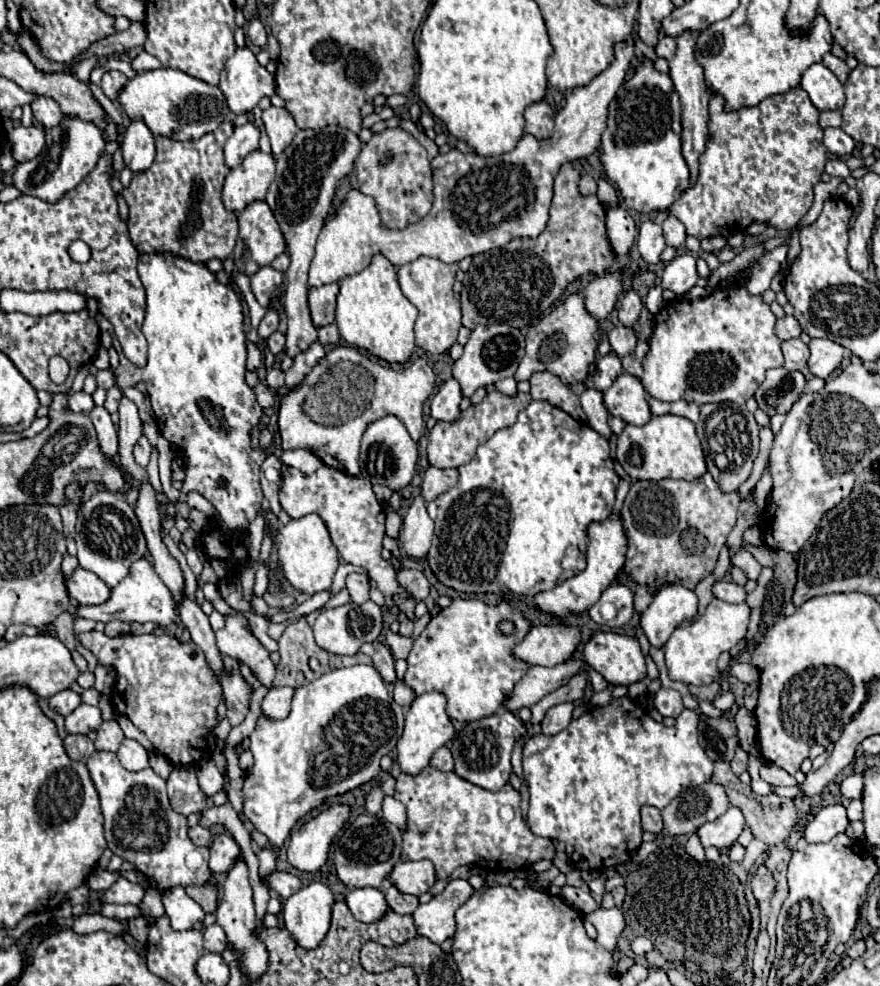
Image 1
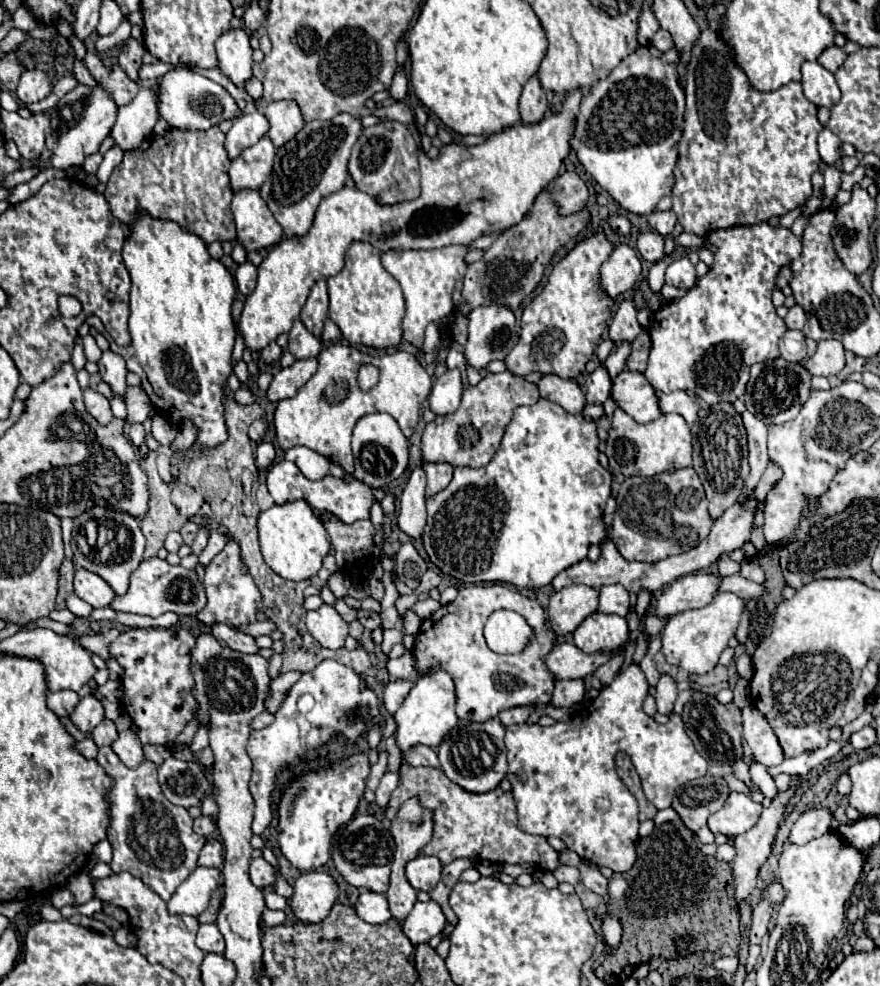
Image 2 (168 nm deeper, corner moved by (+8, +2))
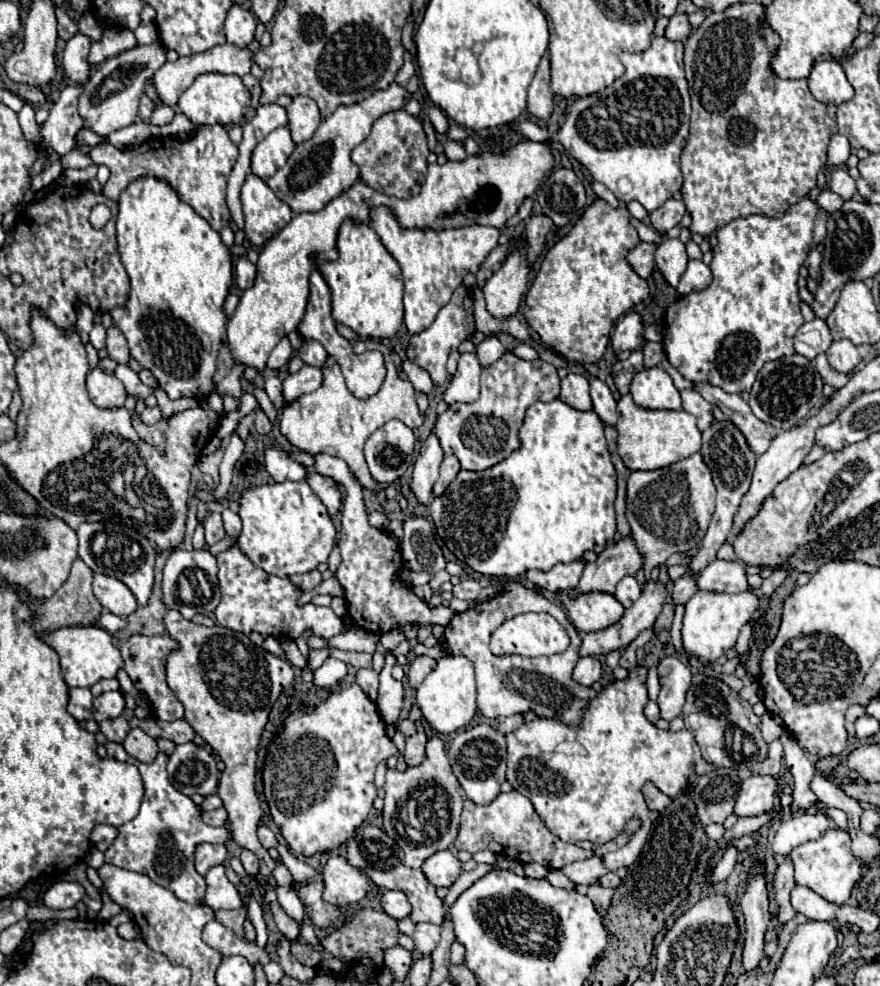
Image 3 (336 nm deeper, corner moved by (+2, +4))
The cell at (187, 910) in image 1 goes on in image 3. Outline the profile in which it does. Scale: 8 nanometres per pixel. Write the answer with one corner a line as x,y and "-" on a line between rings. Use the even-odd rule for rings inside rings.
213,866
213,868
205,874
205,882
207,882
207,890
205,890
205,896
203,896
203,904
207,904
207,906
213,908
213,910
239,908
239,906
241,906
239,892
237,892
237,888
227,880
223,866

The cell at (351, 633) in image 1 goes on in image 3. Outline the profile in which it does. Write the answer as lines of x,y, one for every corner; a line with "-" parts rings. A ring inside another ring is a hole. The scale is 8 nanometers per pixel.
231,508
223,510
223,524
227,536
233,540
231,548
219,554
219,590
221,590
221,602
217,606
217,624
223,628
229,628
233,632
259,632
263,636
279,638
285,636
296,640
301,636
303,628
311,628
315,636
321,636
325,640
337,636
343,632
343,620
327,606
313,606
307,604
299,608
297,601
300,598
299,589
295,588
289,580
277,578
273,574
267,574
263,568
255,566
249,556
239,550
239,532
241,532
241,518

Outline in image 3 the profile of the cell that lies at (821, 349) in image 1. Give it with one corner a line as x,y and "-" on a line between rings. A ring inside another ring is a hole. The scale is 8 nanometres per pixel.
849,340
833,342
825,354
827,354
829,366
837,372
843,372
843,374
849,374
859,364
857,348

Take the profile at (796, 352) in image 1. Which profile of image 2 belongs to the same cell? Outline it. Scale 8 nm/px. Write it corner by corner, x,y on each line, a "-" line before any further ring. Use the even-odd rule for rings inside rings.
787,330
779,342
781,358
789,362
803,362
807,358
807,342
803,330

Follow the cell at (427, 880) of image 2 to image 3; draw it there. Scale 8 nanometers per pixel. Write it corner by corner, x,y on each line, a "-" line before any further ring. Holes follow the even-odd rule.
441,850
429,856
423,862
421,870
433,886
451,886
461,874
461,862
455,858
451,850

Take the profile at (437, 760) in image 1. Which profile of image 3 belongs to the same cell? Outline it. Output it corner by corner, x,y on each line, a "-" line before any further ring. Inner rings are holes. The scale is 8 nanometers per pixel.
419,730
415,736
407,738
407,748
405,748
405,762
409,766
419,766
425,760
425,746
427,746
427,734

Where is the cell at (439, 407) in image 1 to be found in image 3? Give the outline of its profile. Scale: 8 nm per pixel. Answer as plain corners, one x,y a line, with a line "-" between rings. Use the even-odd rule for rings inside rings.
461,354
459,358
459,368
457,372
451,376
443,400
447,404
455,404
455,402
475,402
479,398
479,374
481,374
481,364
477,360
477,354

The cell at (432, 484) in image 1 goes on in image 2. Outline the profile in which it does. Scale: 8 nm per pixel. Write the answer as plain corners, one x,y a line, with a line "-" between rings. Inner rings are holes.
425,462
423,468
427,472
427,496
433,496
433,494
441,492
453,478
453,466
447,464
447,462
443,462
443,464
-
429,478
435,480
435,482
429,482
-
429,484
431,484
431,488
429,488

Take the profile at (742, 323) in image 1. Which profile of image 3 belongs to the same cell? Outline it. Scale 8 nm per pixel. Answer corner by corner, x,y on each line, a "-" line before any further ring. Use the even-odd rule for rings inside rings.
807,198
781,218
747,216
719,228
711,284
667,308
663,348
669,364
691,382
707,382
729,394
751,390
767,360
795,352
793,336
805,322
799,312
797,276
807,252
823,242
825,232
825,212

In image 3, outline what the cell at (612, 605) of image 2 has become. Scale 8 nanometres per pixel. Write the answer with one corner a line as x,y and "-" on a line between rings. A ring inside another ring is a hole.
625,576
619,584
617,584
617,590
615,590
615,598
625,606
625,608
631,608
631,604
641,596
641,586
639,582
635,580
635,576

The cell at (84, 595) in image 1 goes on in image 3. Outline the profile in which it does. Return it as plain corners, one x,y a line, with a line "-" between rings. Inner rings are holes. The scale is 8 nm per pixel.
107,574
93,576
93,594
109,612
117,616
127,616
137,610
137,600
131,590
123,582

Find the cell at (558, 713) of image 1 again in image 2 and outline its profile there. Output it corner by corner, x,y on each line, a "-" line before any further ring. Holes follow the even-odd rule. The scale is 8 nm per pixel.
565,680
565,682
555,682
555,692
551,698
551,706
557,708
569,708
575,702
581,702
585,696
585,682
579,680

